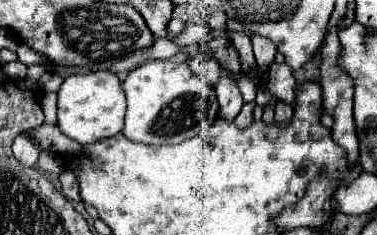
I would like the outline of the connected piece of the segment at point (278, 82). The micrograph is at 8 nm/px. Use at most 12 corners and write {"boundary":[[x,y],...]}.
{"boundary":[[272,63],[266,87],[278,99],[294,101],[294,73]]}

